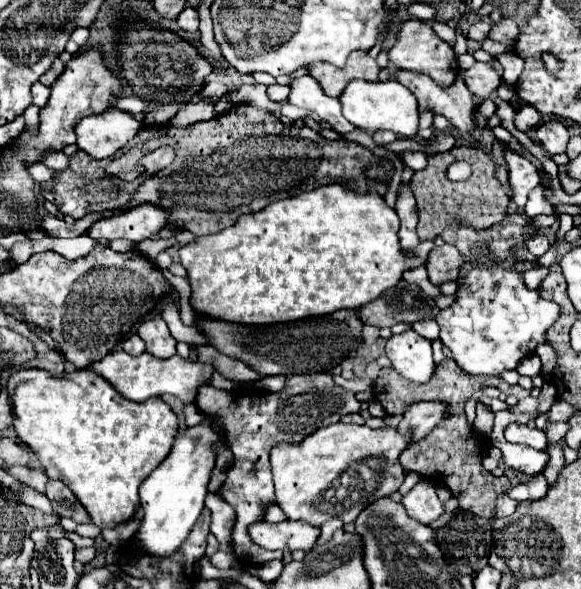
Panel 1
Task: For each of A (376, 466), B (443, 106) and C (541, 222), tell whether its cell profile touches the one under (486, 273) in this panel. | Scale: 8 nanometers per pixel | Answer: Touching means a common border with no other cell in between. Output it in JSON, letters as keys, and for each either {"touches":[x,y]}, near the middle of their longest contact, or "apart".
{"A":"apart","B":"apart","C":{"touches":[529,226]}}

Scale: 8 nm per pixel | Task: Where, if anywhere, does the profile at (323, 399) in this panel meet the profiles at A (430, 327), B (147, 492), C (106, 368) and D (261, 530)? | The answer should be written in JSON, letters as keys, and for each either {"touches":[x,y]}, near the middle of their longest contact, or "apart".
{"A":"apart","B":{"touches":[218,422]},"C":{"touches":[198,389]},"D":{"touches":[257,543]}}

